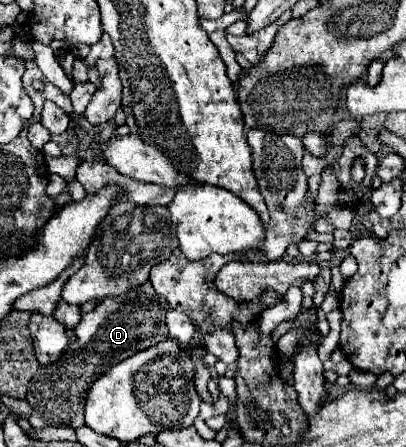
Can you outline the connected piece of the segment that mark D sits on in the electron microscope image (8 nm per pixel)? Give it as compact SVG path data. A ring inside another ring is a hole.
M145 282L123 296L101 300L95 306L95 310L83 314L81 322L73 330L77 340L63 352L59 360L41 366L27 388L25 400L31 406L29 416L31 426L33 428L83 426L85 424L83 408L93 382L99 380L111 366L119 364L121 360L137 354L139 350L145 350L153 344L167 340L169 336L165 324L167 310L169 310L167 300L163 300L163 296L159 296L153 290L151 282Z

